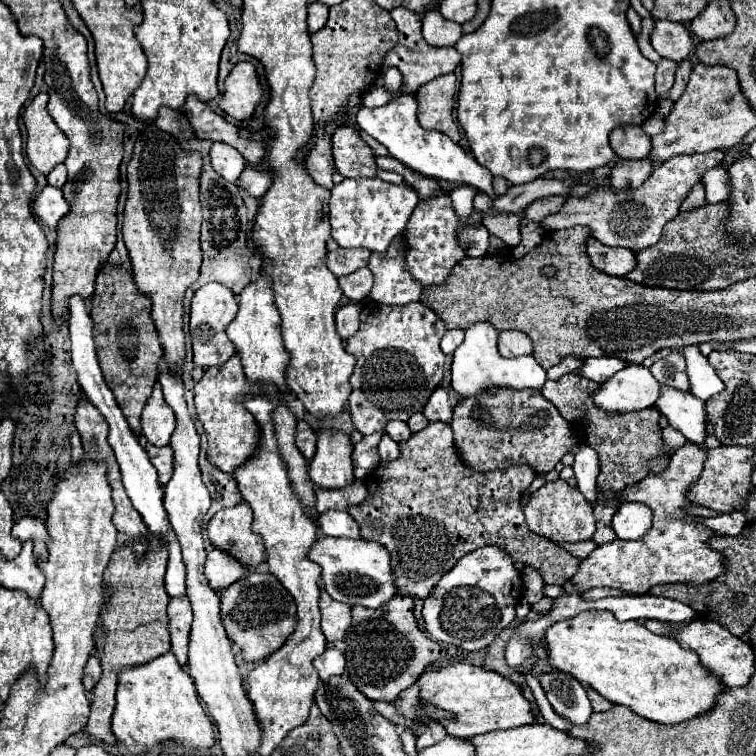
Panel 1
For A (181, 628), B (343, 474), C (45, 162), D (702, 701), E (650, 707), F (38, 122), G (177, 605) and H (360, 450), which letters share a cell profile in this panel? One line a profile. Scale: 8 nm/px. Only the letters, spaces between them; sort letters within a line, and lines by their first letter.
A G
B
C F
D E
H

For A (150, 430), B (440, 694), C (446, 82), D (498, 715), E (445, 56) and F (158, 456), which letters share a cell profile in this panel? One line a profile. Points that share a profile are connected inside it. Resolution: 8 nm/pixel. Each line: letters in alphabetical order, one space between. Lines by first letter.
A
B D
C
E
F

